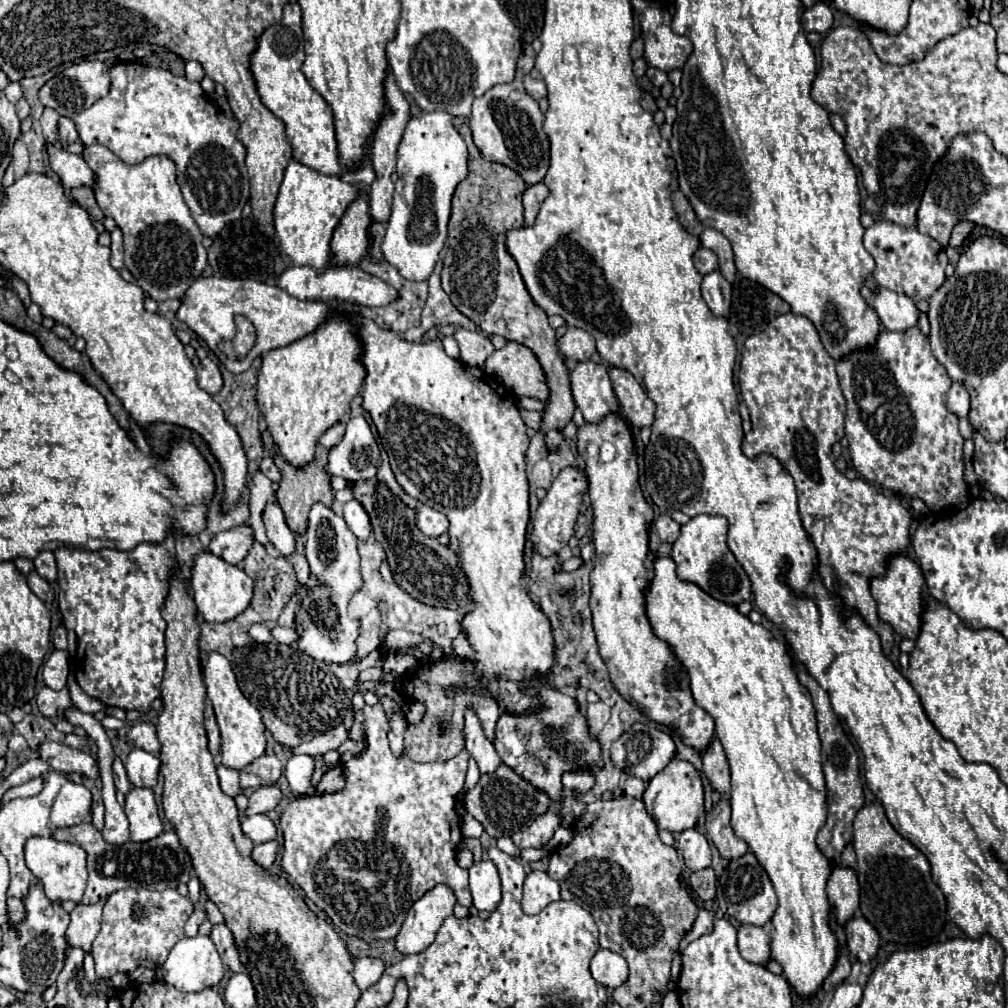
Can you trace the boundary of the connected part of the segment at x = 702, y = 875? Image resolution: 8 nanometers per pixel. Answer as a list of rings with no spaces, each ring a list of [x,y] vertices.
[[[704,868],[704,870],[692,872],[690,886],[702,900],[714,900],[716,898],[716,876],[714,876],[714,870],[712,868]]]

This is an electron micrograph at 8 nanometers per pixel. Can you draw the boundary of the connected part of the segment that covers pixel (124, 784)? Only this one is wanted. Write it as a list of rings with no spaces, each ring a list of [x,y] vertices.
[[[118,756],[114,758],[112,770],[114,770],[114,784],[116,784],[116,790],[118,790],[118,792],[122,792],[122,794],[126,794],[126,792],[128,792],[132,786],[130,786],[130,782],[128,782],[126,770],[124,770],[124,766],[122,766],[122,760],[120,760]]]

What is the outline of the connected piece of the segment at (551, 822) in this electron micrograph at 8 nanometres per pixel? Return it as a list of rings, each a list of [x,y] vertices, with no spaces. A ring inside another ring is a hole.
[[[542,686],[536,694],[538,708],[528,710],[520,716],[502,712],[496,724],[494,748],[500,760],[510,766],[518,776],[528,780],[540,792],[552,796],[552,808],[538,816],[526,830],[512,836],[512,842],[518,848],[540,848],[552,836],[554,830],[562,824],[560,808],[562,808],[562,774],[576,770],[592,770],[598,772],[602,762],[602,748],[596,736],[590,734],[586,716],[580,712],[578,702],[572,696],[558,692],[554,686]]]

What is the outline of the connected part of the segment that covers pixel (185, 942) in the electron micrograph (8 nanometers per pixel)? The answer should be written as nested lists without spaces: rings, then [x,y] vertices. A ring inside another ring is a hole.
[[[194,936],[194,938],[182,938],[176,942],[176,946],[170,950],[168,960],[160,966],[160,978],[168,984],[172,984],[180,992],[200,992],[204,988],[216,986],[224,976],[224,964],[222,958],[212,944],[210,936]]]

